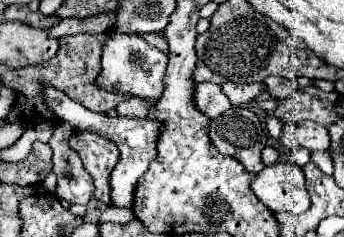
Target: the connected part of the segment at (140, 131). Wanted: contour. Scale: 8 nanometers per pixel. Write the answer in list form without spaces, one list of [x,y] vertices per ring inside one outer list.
[[[44,89],[48,107],[62,119],[68,121],[70,125],[74,125],[80,131],[92,131],[98,133],[110,141],[114,141],[120,149],[120,161],[112,171],[112,179],[110,179],[110,187],[112,187],[112,201],[118,207],[132,207],[134,201],[134,187],[140,175],[146,173],[148,165],[152,159],[156,159],[156,141],[160,135],[160,121],[158,119],[148,119],[148,117],[108,117],[104,113],[94,113],[88,111],[86,107],[82,107],[80,103],[72,101],[70,97],[66,97],[64,93],[60,93],[58,89]]]

